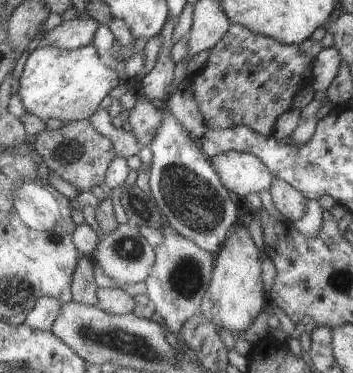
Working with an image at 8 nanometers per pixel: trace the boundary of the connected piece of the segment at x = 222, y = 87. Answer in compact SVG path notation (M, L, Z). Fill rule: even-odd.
M231 23L217 44L208 50L201 70L189 77L190 91L207 127L222 129L243 125L260 135L271 136L276 118L293 107L293 97L308 85L313 59L314 56L303 52L300 45L286 45L273 37L255 34L248 28Z

